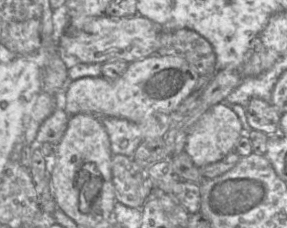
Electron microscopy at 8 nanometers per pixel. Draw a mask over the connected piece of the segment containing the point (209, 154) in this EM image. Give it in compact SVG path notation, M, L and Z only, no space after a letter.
M221 102L208 109L192 126L184 152L197 167L224 158L235 149L242 125L234 110Z

